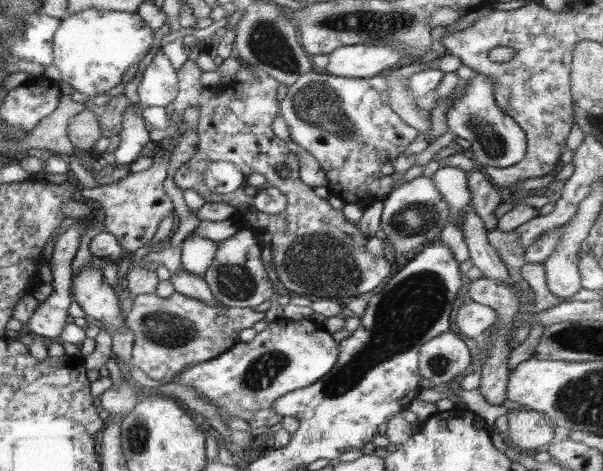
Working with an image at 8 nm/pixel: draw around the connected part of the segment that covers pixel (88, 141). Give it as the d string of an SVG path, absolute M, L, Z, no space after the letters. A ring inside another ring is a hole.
M92 106L70 119L68 136L71 143L81 151L88 152L95 149L95 144L101 139L102 133L98 115L95 115Z

